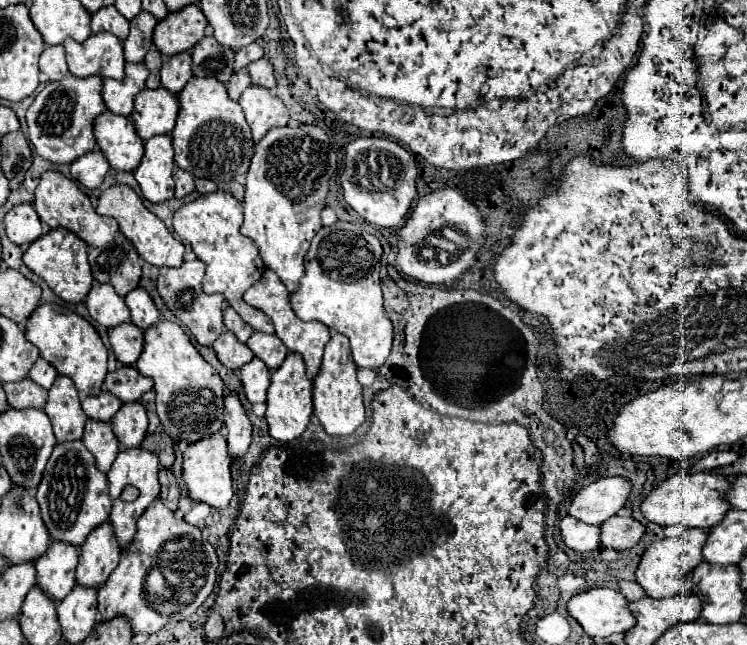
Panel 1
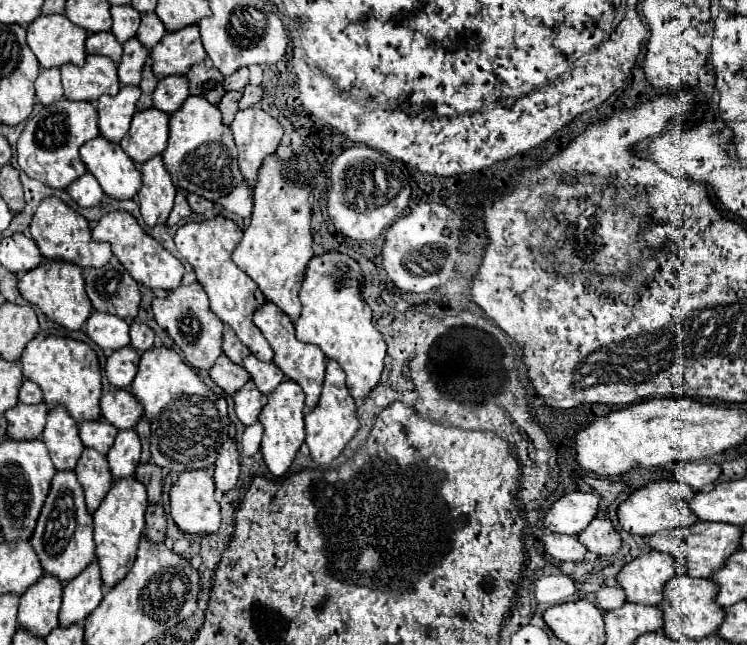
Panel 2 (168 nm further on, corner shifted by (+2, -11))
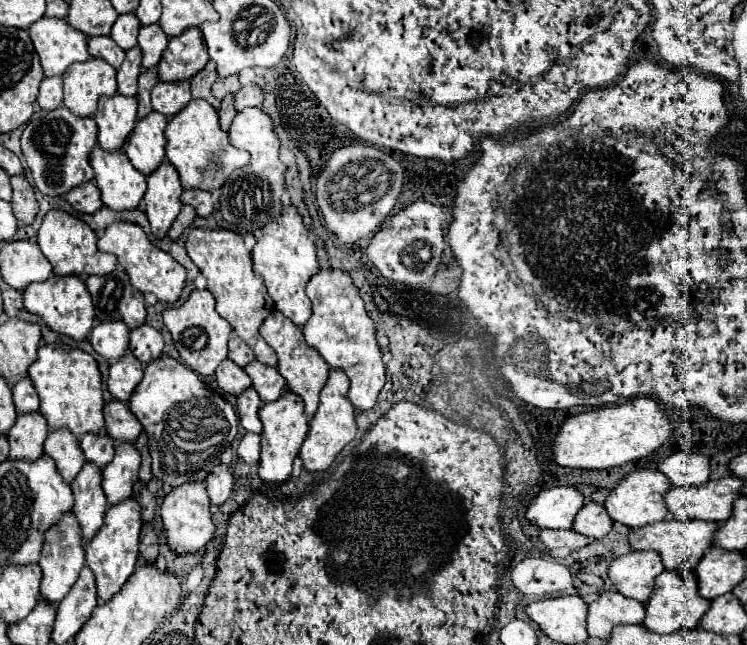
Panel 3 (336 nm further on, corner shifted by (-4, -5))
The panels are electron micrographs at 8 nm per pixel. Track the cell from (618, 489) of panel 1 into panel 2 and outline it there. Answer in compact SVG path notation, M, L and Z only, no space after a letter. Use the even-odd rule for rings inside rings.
M574 491L560 497L544 517L544 527L554 533L578 535L598 515L602 497L598 493Z

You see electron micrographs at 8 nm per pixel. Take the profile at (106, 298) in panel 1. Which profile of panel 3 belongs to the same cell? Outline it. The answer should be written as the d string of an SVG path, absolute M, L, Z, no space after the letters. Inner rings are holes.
M122 321L100 323L92 329L90 343L98 355L114 363L128 351L128 327Z

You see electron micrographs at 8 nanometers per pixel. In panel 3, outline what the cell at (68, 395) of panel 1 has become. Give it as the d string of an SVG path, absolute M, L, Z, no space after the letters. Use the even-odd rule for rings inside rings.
M60 429L60 433L48 433L44 453L54 459L54 465L66 483L70 483L84 465L84 459L80 457L80 443L72 437L72 433L64 433L64 429Z

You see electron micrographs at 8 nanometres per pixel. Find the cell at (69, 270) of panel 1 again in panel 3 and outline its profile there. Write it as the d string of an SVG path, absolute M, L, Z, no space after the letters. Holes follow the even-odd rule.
M52 275L44 283L30 285L24 291L24 309L32 315L44 319L44 325L60 335L68 335L74 341L82 341L94 327L94 307L88 297L88 289L84 289L84 281L80 277L56 277Z

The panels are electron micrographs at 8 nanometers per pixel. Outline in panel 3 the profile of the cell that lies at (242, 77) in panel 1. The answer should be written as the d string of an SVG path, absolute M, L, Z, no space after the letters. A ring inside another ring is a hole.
M228 95L228 97L224 97L224 99L222 99L222 107L220 107L218 115L220 115L220 127L222 127L222 131L228 131L228 129L230 129L232 119L234 119L234 115L236 115L232 95Z

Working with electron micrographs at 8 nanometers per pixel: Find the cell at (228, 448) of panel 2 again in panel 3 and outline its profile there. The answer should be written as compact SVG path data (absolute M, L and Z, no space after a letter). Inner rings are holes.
M218 465L218 469L212 469L212 473L204 481L210 497L212 507L220 507L232 493L232 473L230 467Z

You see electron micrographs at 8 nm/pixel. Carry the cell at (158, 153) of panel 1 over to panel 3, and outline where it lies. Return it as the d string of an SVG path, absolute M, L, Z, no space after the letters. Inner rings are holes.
M164 161L150 177L148 177L148 189L144 195L146 205L146 217L150 221L152 233L158 239L164 239L178 217L182 203L180 203L182 185L178 181L176 169Z

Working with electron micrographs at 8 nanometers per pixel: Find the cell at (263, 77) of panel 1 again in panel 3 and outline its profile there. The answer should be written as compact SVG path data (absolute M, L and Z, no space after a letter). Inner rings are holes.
M248 85L248 87L242 87L234 93L234 107L236 111L242 111L246 107L262 107L262 91L258 85Z

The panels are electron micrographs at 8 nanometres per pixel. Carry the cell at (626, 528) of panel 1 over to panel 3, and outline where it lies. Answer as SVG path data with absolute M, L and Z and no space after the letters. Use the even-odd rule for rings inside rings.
M584 503L582 509L574 517L572 529L590 539L602 539L612 529L612 519L608 517L608 513L602 505Z

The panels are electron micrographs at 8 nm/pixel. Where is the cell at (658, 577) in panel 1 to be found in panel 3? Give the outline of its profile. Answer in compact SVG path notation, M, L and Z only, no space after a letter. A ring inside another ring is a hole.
M632 551L628 555L616 557L608 567L608 577L616 591L628 599L640 603L648 601L652 593L654 579L664 571L660 565L660 555L652 551Z

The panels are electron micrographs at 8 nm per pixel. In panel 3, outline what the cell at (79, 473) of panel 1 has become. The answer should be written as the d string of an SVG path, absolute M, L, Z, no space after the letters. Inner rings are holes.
M68 513L52 533L48 533L48 549L44 549L44 557L40 559L40 569L42 569L42 581L40 581L40 597L48 603L58 603L76 583L76 577L80 569L84 567L84 549L82 549L82 537L78 529L76 517Z

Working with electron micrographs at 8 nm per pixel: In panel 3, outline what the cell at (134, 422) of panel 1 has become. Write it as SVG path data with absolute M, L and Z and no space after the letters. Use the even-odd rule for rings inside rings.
M116 445L116 457L102 473L102 489L108 505L116 505L132 497L132 487L138 481L140 453L134 445Z

